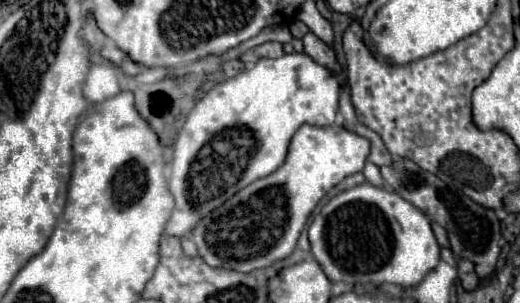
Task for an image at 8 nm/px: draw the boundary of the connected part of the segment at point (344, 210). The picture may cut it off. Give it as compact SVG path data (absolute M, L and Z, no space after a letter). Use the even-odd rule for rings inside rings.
M367 181L341 191L321 209L321 219L313 219L309 225L309 243L325 275L331 281L345 281L349 285L359 281L411 287L437 267L441 257L441 247L425 213L397 193ZM405 229L417 233L407 233Z

